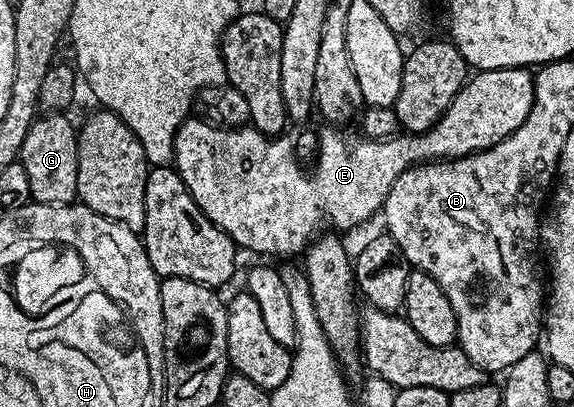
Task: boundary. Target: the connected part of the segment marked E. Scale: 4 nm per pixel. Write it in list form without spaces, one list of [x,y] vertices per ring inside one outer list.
[[[522,66],[478,70],[464,83],[458,96],[454,96],[450,108],[446,108],[442,117],[423,134],[401,132],[394,138],[383,138],[377,142],[359,140],[348,143],[347,136],[340,131],[343,129],[324,128],[328,130],[318,134],[318,149],[314,155],[316,167],[312,174],[307,174],[299,166],[301,163],[294,142],[292,146],[288,136],[269,136],[251,125],[221,128],[211,121],[203,122],[197,116],[192,116],[176,130],[172,145],[174,169],[186,184],[190,196],[194,196],[198,208],[202,208],[202,212],[219,230],[225,230],[237,247],[244,249],[245,246],[256,254],[300,256],[325,227],[336,232],[352,230],[370,221],[375,214],[377,217],[383,211],[390,188],[394,188],[394,180],[398,180],[398,176],[402,176],[402,172],[411,166],[419,166],[421,162],[465,158],[468,154],[488,150],[506,140],[506,136],[510,136],[510,132],[517,130],[522,120],[530,116],[535,87],[533,71]]]

